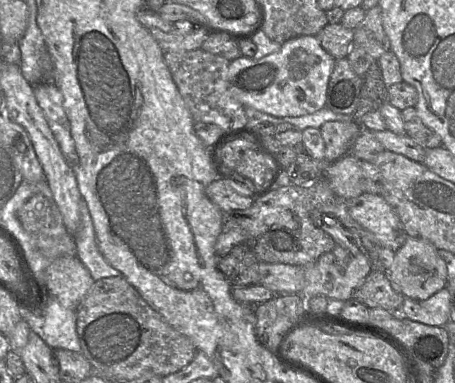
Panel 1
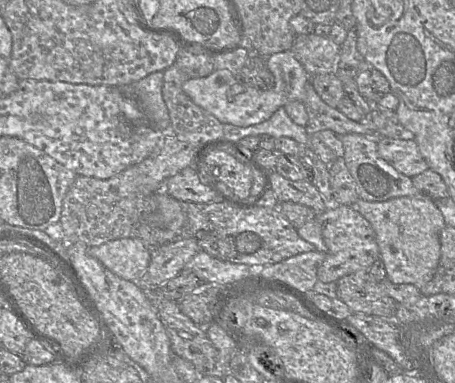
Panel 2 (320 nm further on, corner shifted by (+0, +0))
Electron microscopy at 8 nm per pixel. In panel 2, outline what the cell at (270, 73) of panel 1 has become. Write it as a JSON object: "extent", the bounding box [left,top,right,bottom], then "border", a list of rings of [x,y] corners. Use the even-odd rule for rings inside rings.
{"extent":[182,50,311,127],"border":[[[291,50],[275,53],[266,58],[266,66],[274,76],[274,87],[260,90],[243,83],[228,70],[215,70],[203,78],[187,80],[182,89],[199,107],[215,116],[223,124],[248,127],[260,124],[272,117],[281,107],[291,101],[304,103],[304,91],[311,77]]]}

